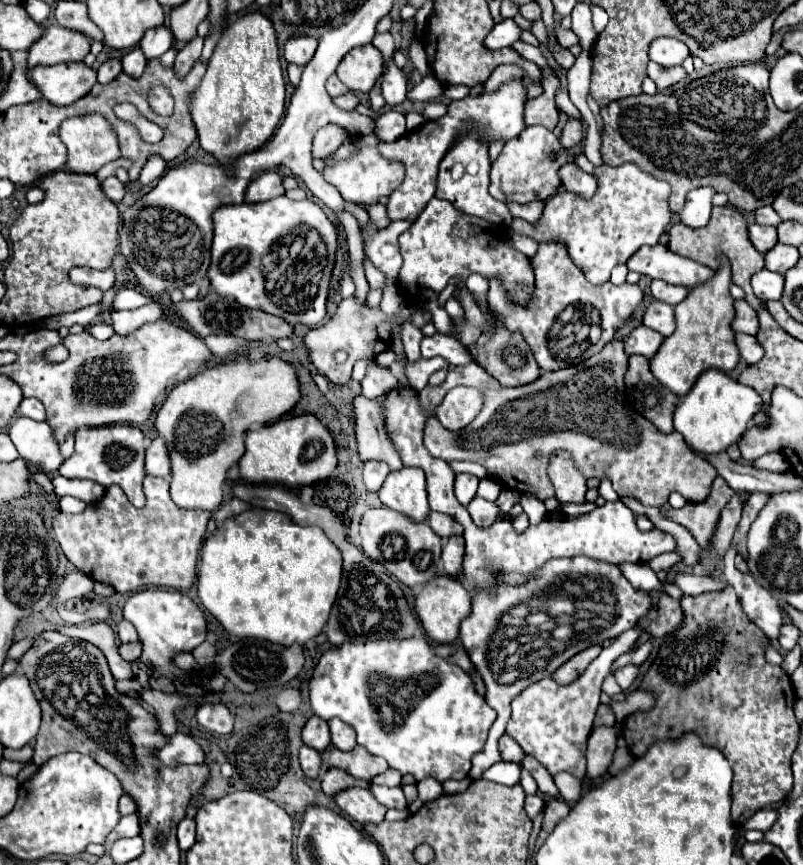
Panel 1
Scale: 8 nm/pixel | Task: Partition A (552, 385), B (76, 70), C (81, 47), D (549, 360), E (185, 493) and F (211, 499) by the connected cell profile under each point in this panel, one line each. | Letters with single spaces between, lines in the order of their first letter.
A
B
C
D
E F

